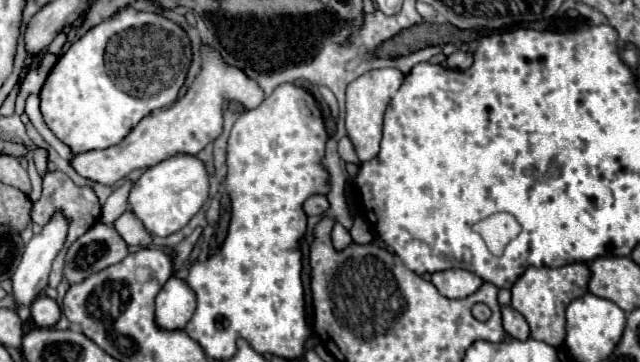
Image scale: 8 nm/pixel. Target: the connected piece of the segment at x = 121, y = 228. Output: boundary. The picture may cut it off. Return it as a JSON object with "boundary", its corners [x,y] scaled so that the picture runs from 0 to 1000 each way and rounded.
{"boundary":[[[202,580],[177,613],[177,630],[186,641],[186,652],[198,669],[202,685],[236,680],[236,646],[220,624],[220,613]]]}

